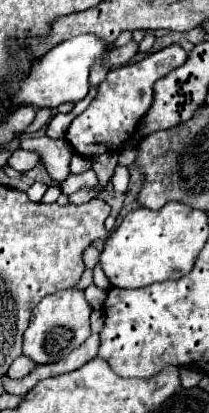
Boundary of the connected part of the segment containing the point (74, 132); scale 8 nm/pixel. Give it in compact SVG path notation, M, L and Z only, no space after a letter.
M169 45L157 53L147 55L137 63L111 69L105 81L99 85L99 97L95 97L79 117L75 117L75 121L65 133L65 139L73 147L73 151L83 157L97 157L103 153L123 151L123 145L133 137L139 121L145 117L153 103L155 81L161 79L165 73L177 69L181 61L185 61L185 57L187 53L179 45Z

